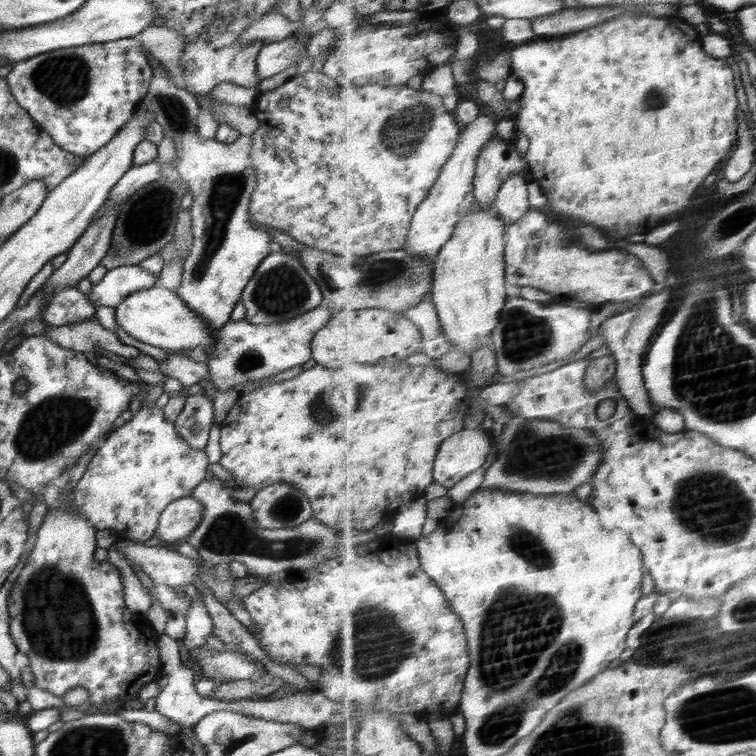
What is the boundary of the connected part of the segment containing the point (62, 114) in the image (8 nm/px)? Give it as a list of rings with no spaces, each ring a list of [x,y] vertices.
[[[136,37],[85,44],[81,47],[43,52],[38,56],[14,62],[4,79],[16,102],[62,150],[85,158],[108,144],[116,131],[134,115],[134,109],[148,92],[154,74],[154,66],[150,64],[149,56]]]

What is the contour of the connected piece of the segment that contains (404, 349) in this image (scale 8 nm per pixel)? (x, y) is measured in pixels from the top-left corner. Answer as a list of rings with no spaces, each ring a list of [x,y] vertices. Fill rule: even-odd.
[[[369,308],[355,311],[336,311],[330,316],[325,326],[315,333],[311,342],[311,363],[322,365],[326,368],[340,368],[343,364],[376,364],[382,366],[384,358],[395,358],[405,361],[408,356],[422,351],[425,340],[423,330],[410,317],[404,315],[404,311],[392,309]]]

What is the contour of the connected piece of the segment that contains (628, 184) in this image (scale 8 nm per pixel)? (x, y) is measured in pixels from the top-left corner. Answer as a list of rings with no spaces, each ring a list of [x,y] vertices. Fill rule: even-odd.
[[[622,16],[618,20],[610,20],[602,26],[596,26],[592,30],[584,30],[576,36],[564,38],[564,40],[538,40],[526,46],[516,48],[510,54],[511,72],[520,77],[526,84],[526,90],[522,98],[522,108],[516,119],[518,131],[523,132],[531,141],[528,150],[529,173],[544,188],[546,196],[552,200],[552,206],[548,206],[550,212],[558,210],[564,214],[574,216],[576,220],[584,224],[594,224],[600,228],[608,228],[608,236],[626,238],[640,232],[650,232],[656,226],[674,220],[680,212],[684,212],[696,190],[706,182],[710,174],[718,168],[718,164],[728,156],[739,140],[740,124],[738,124],[738,86],[736,86],[736,72],[724,59],[713,57],[704,48],[703,37],[696,30],[694,24],[690,24],[677,16],[652,17]]]

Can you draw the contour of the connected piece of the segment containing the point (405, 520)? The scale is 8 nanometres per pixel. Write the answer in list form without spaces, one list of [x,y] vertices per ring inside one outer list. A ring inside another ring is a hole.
[[[422,496],[402,506],[396,516],[392,532],[396,536],[410,537],[418,542],[424,536],[423,526],[428,520],[428,501],[428,498]]]

